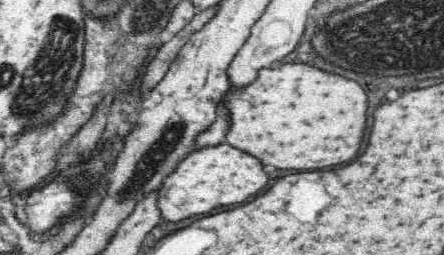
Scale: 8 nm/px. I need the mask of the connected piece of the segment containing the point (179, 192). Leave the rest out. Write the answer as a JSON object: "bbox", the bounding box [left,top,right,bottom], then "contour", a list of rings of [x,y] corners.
{"bbox":[157,145,267,221],"contour":[[[217,145],[189,153],[189,157],[183,159],[177,169],[164,179],[158,189],[157,203],[161,217],[167,221],[181,221],[191,215],[209,213],[221,205],[247,201],[265,185],[267,173],[253,155],[229,145]]]}

